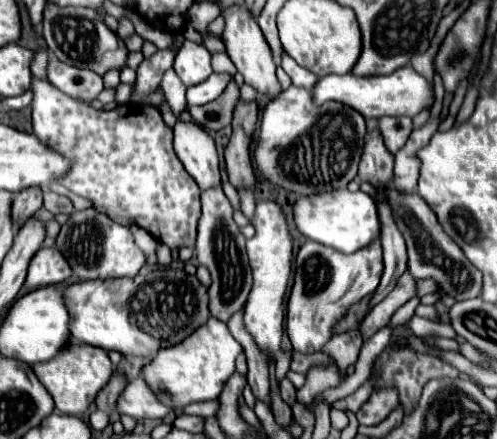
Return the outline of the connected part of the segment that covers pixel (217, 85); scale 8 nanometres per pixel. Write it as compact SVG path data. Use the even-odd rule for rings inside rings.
M211 74L205 82L187 88L187 104L207 104L213 102L215 98L219 98L223 94L223 90L227 88L227 84L231 82L231 74Z

